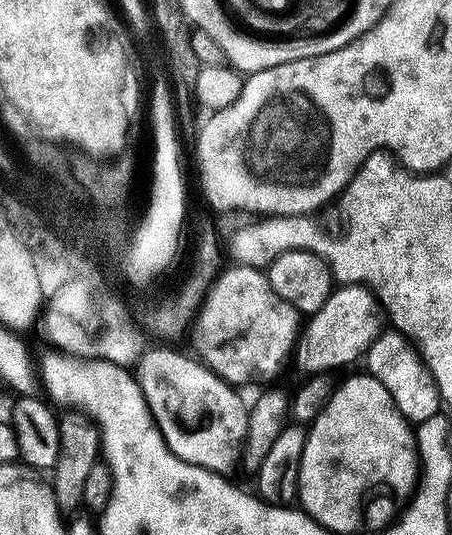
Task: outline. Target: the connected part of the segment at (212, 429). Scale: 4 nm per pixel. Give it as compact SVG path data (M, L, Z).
M148 347L137 363L137 379L139 389L143 391L145 402L151 411L151 417L161 430L169 450L190 464L208 468L220 474L230 473L234 464L240 463L247 442L248 405L238 396L236 389L222 380L217 373L211 371L206 364L198 359L190 360L171 348Z

